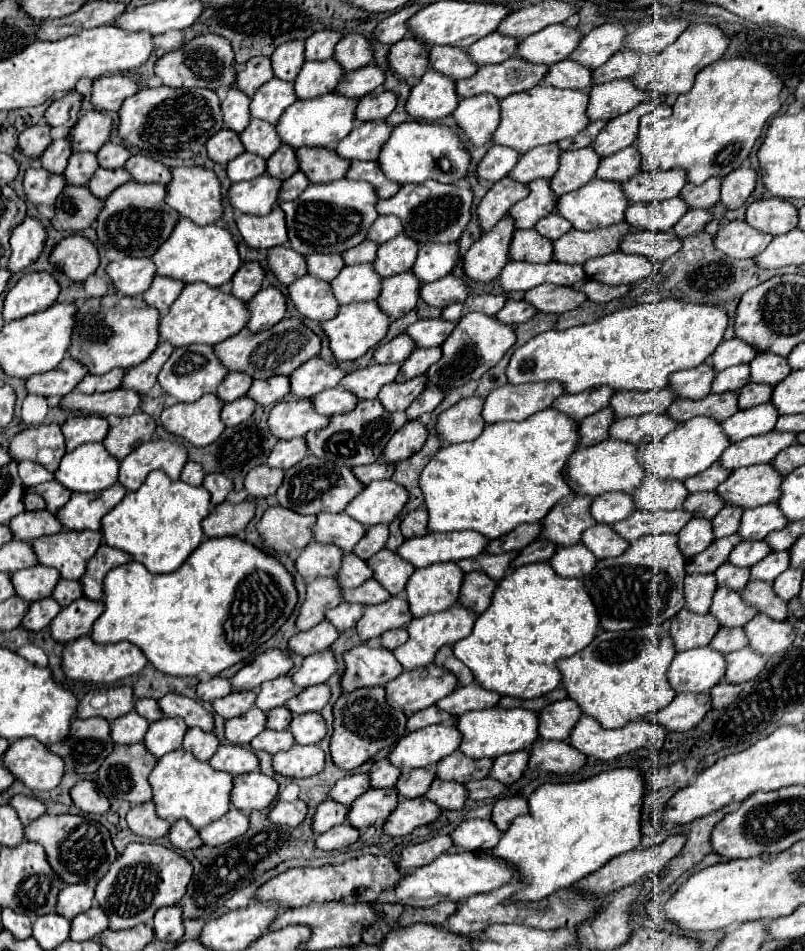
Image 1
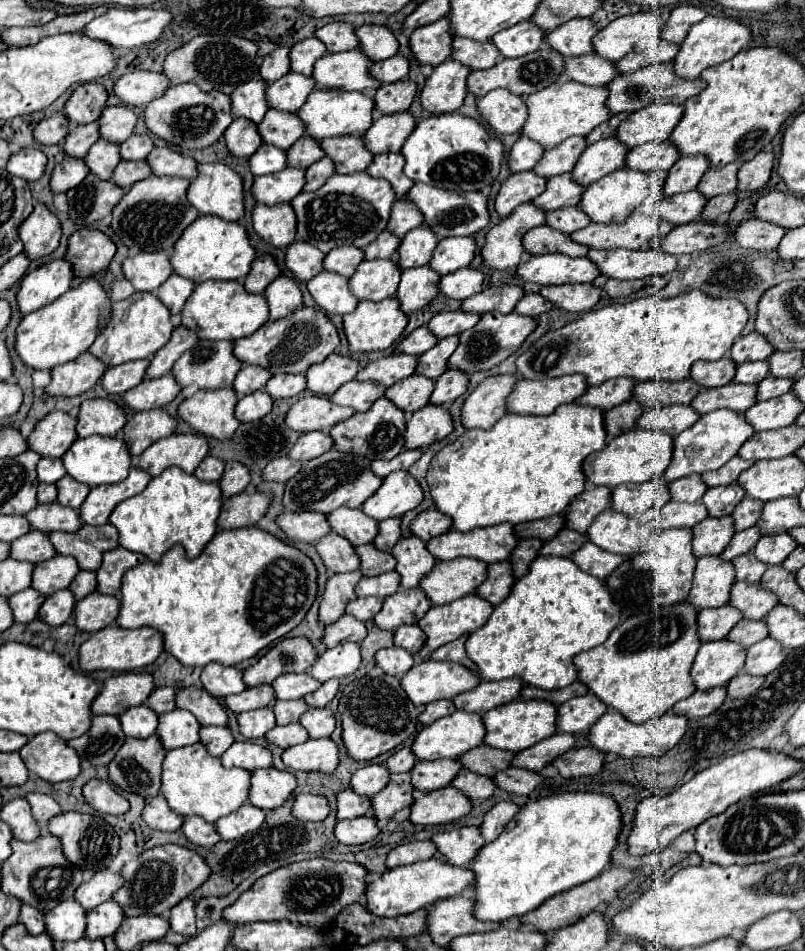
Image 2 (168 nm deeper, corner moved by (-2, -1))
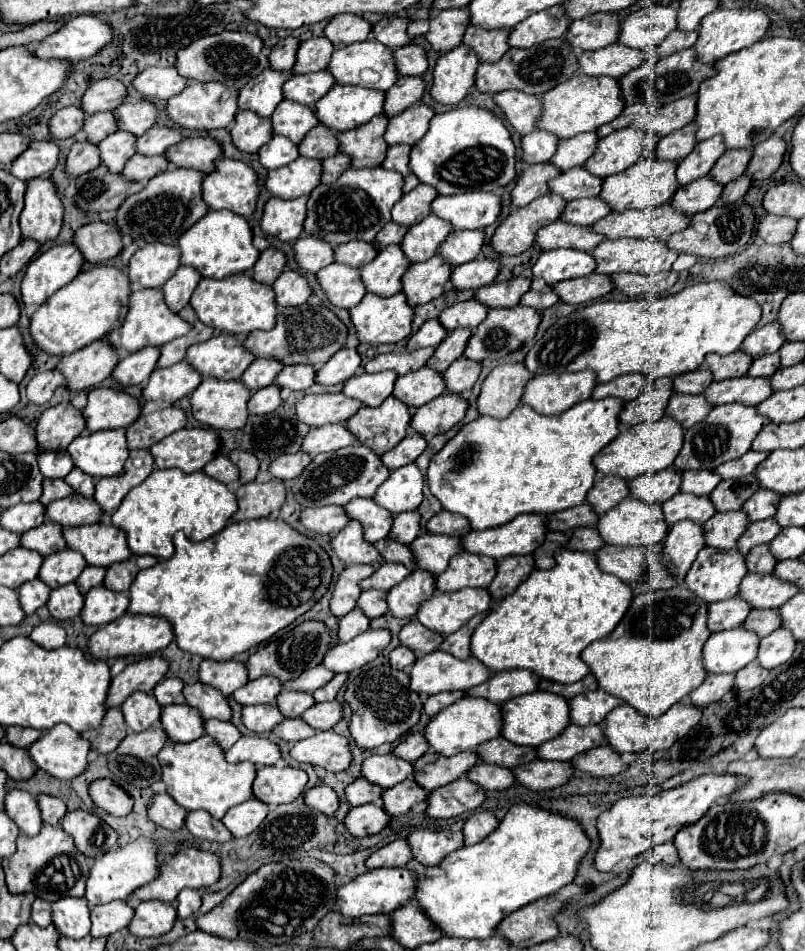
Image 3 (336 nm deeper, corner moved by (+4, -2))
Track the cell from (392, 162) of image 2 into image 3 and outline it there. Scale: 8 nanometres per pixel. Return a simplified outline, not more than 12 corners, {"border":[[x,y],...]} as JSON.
{"border":[[396,144],[388,148],[384,168],[404,176],[404,194],[420,184],[408,168],[412,146]]}

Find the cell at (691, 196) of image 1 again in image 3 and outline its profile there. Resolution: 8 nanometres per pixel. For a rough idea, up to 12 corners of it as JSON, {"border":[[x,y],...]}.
{"border":[[736,148],[712,168],[710,176],[728,184],[746,172],[752,150]]}

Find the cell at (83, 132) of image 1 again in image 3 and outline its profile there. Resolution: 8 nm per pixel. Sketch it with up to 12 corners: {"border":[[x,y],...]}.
{"border":[[148,100],[126,102],[114,114],[120,130],[142,136],[158,120]]}

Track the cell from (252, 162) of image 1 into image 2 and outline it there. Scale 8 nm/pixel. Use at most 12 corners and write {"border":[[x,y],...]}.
{"border":[[260,145],[248,159],[254,177],[282,171],[286,153]]}

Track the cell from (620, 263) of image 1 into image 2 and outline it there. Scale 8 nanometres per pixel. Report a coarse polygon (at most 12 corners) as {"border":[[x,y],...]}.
{"border":[[588,251],[602,275],[663,276],[676,257],[648,251]]}

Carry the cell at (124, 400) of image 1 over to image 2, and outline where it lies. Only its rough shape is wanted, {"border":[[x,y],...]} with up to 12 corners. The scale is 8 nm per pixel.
{"border":[[172,375],[144,379],[126,391],[134,411],[160,409],[180,393]]}

